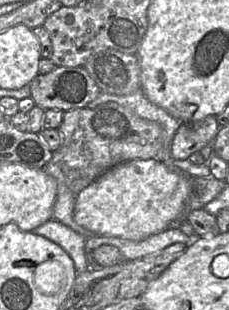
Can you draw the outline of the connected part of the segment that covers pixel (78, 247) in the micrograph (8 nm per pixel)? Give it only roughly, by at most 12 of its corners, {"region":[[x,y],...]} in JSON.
{"region":[[55,219],[32,232],[61,246],[88,270],[83,235]]}

